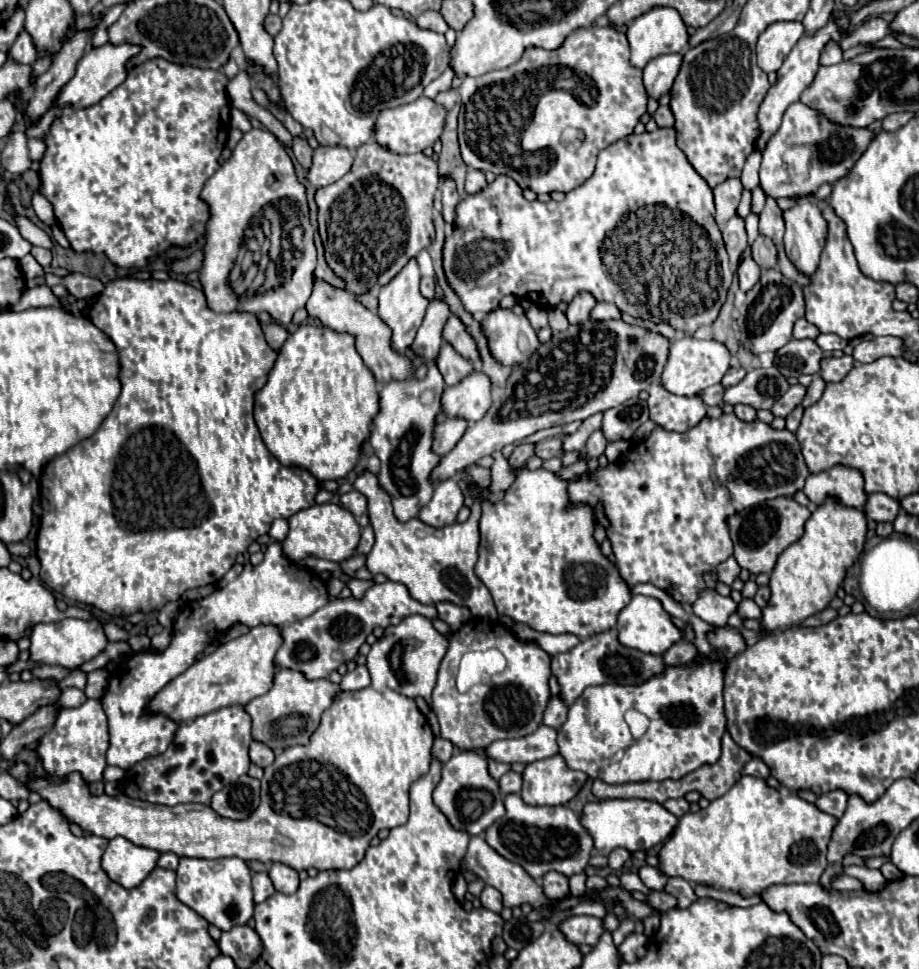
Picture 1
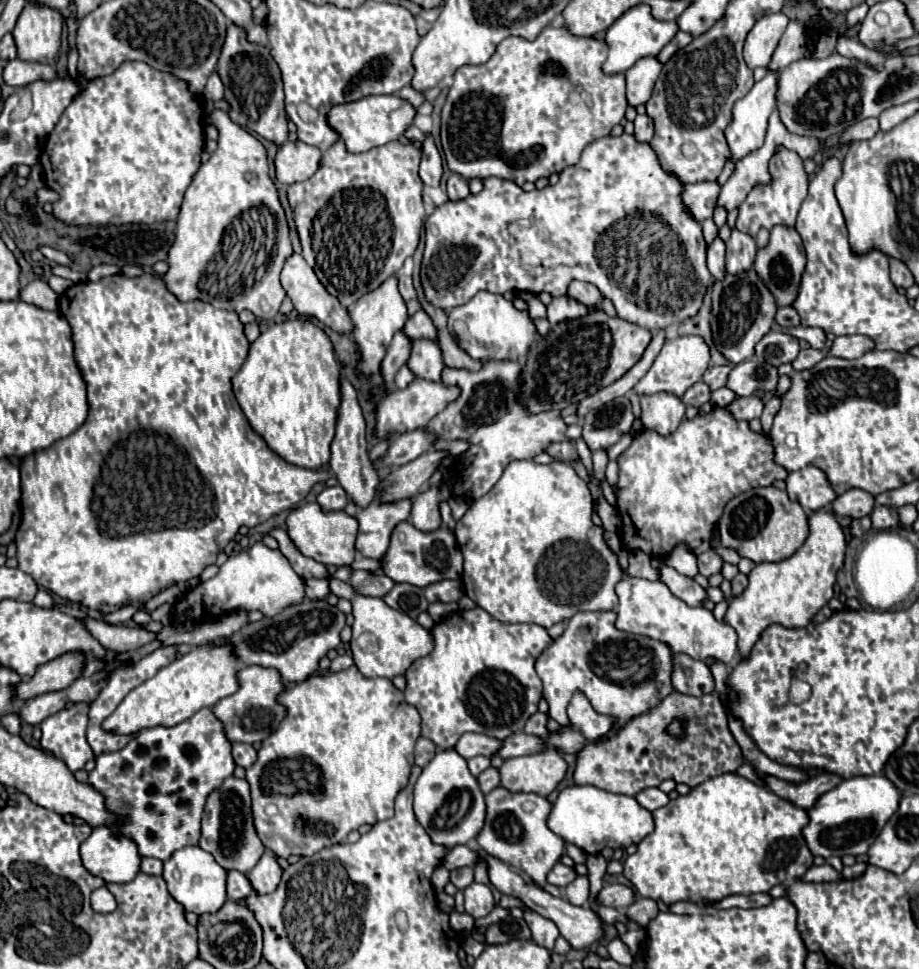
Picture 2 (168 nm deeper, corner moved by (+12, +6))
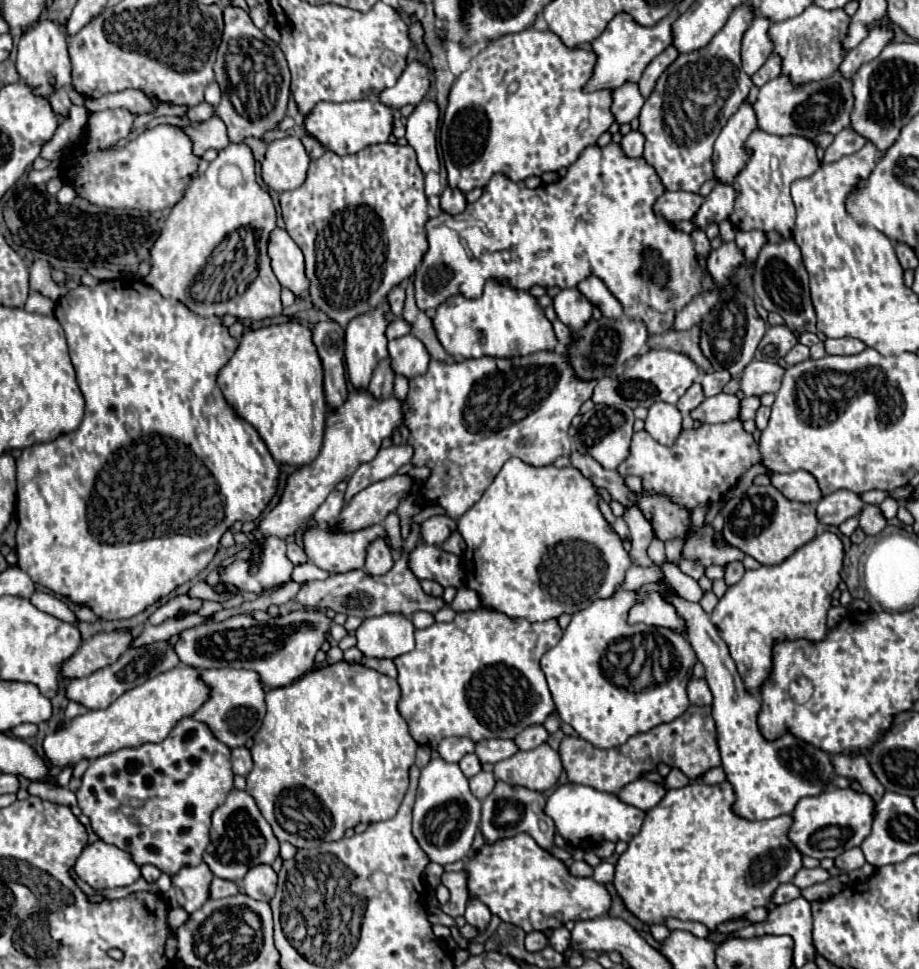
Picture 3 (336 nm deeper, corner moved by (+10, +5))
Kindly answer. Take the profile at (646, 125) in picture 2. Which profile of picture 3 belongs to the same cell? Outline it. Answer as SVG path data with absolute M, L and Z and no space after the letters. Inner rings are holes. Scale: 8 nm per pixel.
M636 130L636 132L628 132L622 140L620 140L620 148L626 156L630 158L638 158L642 156L642 150L644 150L644 136Z

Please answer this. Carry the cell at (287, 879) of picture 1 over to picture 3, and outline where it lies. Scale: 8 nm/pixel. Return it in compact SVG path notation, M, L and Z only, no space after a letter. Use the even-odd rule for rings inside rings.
M260 864L250 868L250 872L244 876L244 890L254 900L270 902L276 892L276 872L272 866Z

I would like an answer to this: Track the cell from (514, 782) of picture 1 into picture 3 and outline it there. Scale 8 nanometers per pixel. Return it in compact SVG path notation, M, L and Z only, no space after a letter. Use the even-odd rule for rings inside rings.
M480 772L470 778L470 790L478 800L484 800L492 792L494 784L496 784L496 778L492 772Z

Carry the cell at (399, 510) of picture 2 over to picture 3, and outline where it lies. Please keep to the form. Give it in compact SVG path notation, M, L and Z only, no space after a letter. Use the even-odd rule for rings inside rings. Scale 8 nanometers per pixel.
M378 538L370 544L368 548L368 556L366 556L366 572L370 572L370 576L382 576L392 568L394 560L392 560L392 552L388 548L388 544Z

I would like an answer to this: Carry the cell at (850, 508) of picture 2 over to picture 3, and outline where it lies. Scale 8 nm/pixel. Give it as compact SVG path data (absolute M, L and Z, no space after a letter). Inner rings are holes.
M838 490L832 492L830 496L822 496L818 506L816 506L816 516L818 522L828 524L828 526L838 526L850 516L858 516L862 510L864 502L860 500L858 494Z

